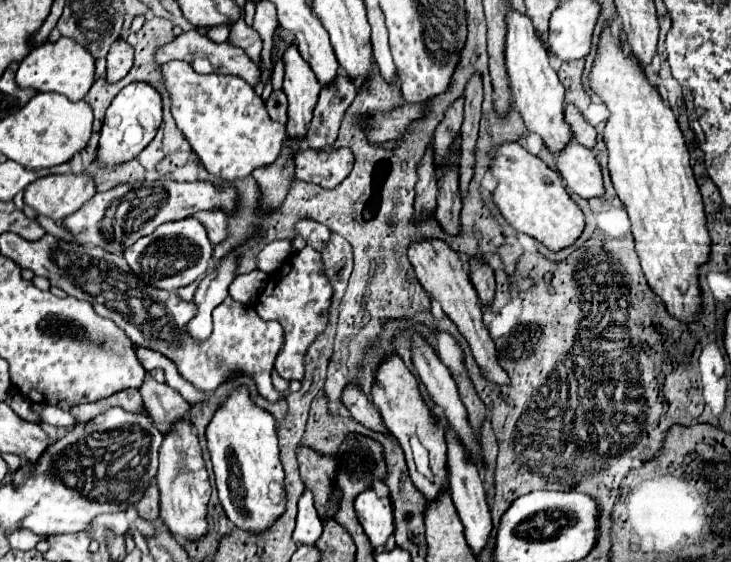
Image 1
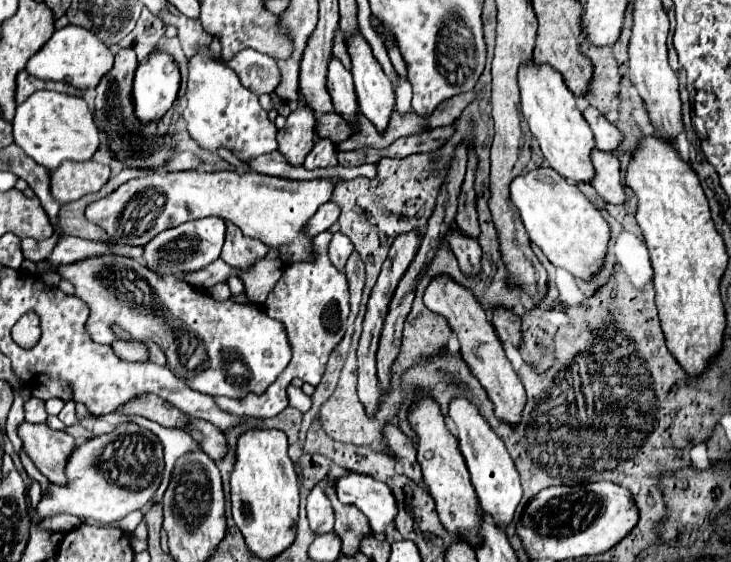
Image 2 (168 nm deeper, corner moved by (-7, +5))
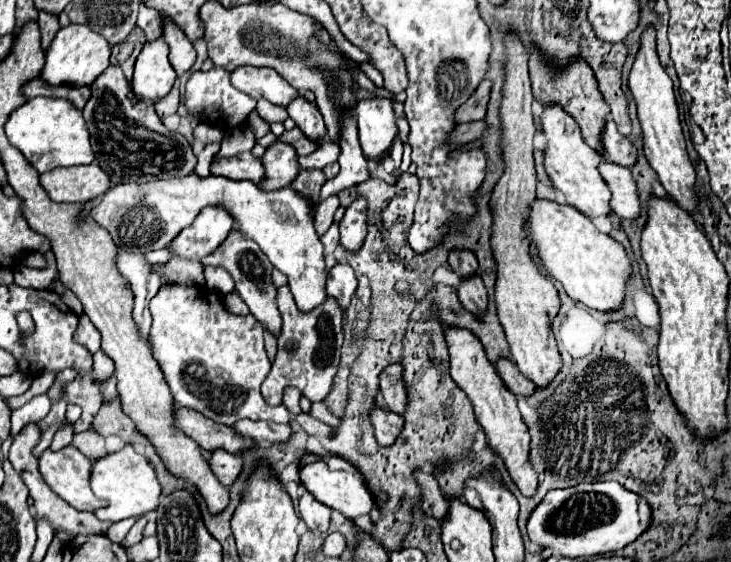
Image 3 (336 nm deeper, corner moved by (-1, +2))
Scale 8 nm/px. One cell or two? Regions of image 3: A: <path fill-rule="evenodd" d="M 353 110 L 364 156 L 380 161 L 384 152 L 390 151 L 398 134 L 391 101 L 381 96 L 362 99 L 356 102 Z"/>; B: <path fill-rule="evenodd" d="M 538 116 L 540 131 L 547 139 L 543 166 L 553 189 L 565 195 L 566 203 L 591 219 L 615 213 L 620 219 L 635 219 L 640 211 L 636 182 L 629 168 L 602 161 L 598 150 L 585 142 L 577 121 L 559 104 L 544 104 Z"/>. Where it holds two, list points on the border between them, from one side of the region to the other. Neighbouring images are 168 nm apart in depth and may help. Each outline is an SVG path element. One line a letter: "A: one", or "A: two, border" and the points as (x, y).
A: one
B: two, border (601, 160), (597, 165), (597, 171), (608, 188), (608, 203), (612, 211)

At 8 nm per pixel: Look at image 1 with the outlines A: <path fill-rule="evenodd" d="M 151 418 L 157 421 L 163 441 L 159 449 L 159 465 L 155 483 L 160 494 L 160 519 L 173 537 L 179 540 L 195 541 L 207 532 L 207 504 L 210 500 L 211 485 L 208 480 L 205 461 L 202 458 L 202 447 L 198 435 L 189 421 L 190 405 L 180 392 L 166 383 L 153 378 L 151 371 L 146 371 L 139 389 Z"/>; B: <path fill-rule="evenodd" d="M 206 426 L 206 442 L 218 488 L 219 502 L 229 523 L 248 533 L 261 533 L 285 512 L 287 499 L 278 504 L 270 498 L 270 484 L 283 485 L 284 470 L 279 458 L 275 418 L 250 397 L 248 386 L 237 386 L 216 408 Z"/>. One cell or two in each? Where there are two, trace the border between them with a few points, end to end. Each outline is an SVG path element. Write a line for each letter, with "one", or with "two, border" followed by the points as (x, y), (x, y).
A: two, border (187, 418), (180, 418), (163, 433)
B: one

